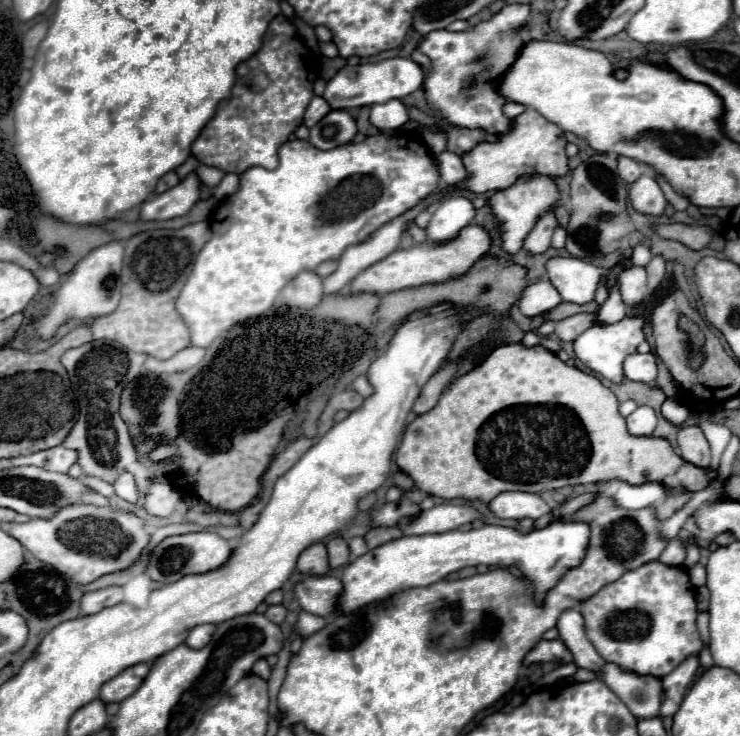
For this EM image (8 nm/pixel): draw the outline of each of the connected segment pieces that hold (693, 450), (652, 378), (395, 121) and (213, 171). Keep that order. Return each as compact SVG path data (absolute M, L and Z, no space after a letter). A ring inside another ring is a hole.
M680 428L678 432L678 450L682 460L698 466L698 468L710 468L710 446L700 428Z
M634 352L626 358L624 372L626 372L628 380L638 380L648 386L656 386L656 374L658 374L656 356L652 352L648 352L648 354Z
M390 100L390 102L384 102L384 104L372 104L370 106L370 122L382 132L398 130L408 120L410 120L408 110L402 104L402 100Z
M204 164L196 170L196 174L200 176L200 180L202 180L208 188L216 188L216 186L220 184L220 180L226 176L224 170L218 170L218 168L212 168L212 166L204 166Z

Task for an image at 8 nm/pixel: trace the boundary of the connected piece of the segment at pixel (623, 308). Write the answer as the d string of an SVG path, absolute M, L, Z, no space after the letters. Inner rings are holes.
M614 282L610 288L608 300L601 305L596 315L596 321L602 324L614 324L614 322L620 322L626 314L628 314L628 306L622 302L618 282Z

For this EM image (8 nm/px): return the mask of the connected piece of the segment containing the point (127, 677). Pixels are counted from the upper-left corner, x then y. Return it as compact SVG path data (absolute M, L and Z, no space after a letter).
M152 664L130 666L124 672L120 672L116 678L112 678L110 682L106 682L102 686L102 690L100 690L102 702L110 704L110 702L122 702L122 700L126 700L130 694L134 694L134 690L138 690L138 686L142 684L142 680L150 672L150 666Z

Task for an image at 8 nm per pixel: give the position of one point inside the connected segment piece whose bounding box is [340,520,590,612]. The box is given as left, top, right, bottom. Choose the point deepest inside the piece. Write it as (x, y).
(544, 555)

